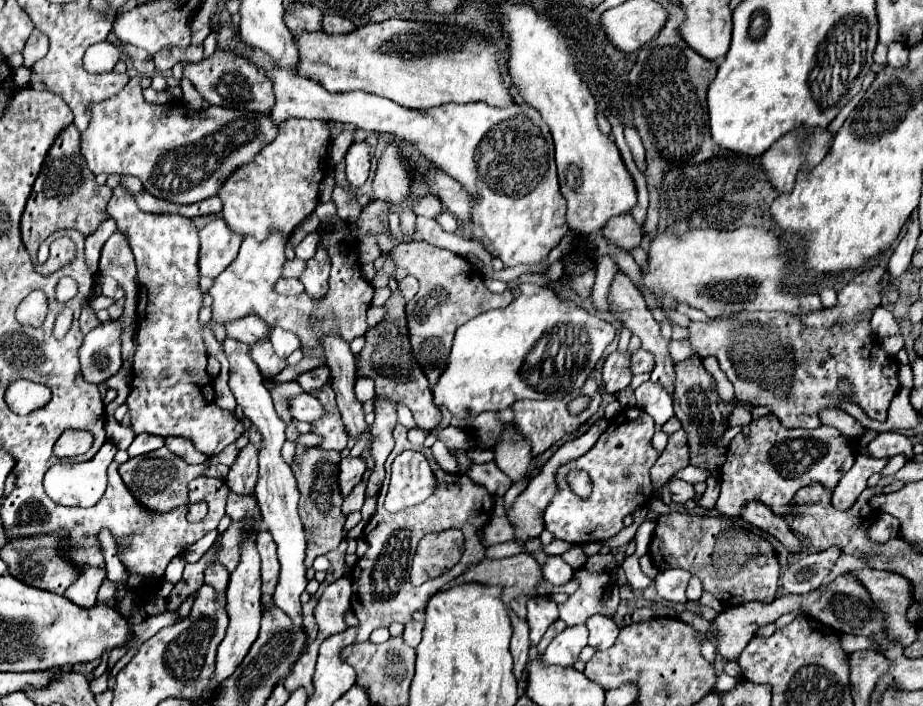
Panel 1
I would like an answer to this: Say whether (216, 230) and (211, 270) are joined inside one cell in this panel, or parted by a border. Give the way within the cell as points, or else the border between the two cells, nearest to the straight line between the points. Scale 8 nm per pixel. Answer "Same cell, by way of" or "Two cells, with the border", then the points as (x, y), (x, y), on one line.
Same cell, by way of (213, 250)

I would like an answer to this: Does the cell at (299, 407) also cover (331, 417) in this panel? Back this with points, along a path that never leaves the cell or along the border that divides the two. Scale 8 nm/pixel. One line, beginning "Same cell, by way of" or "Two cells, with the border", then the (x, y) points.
Two cells, with the border (309, 392), (309, 395), (319, 400), (324, 409), (324, 415), (311, 424)

